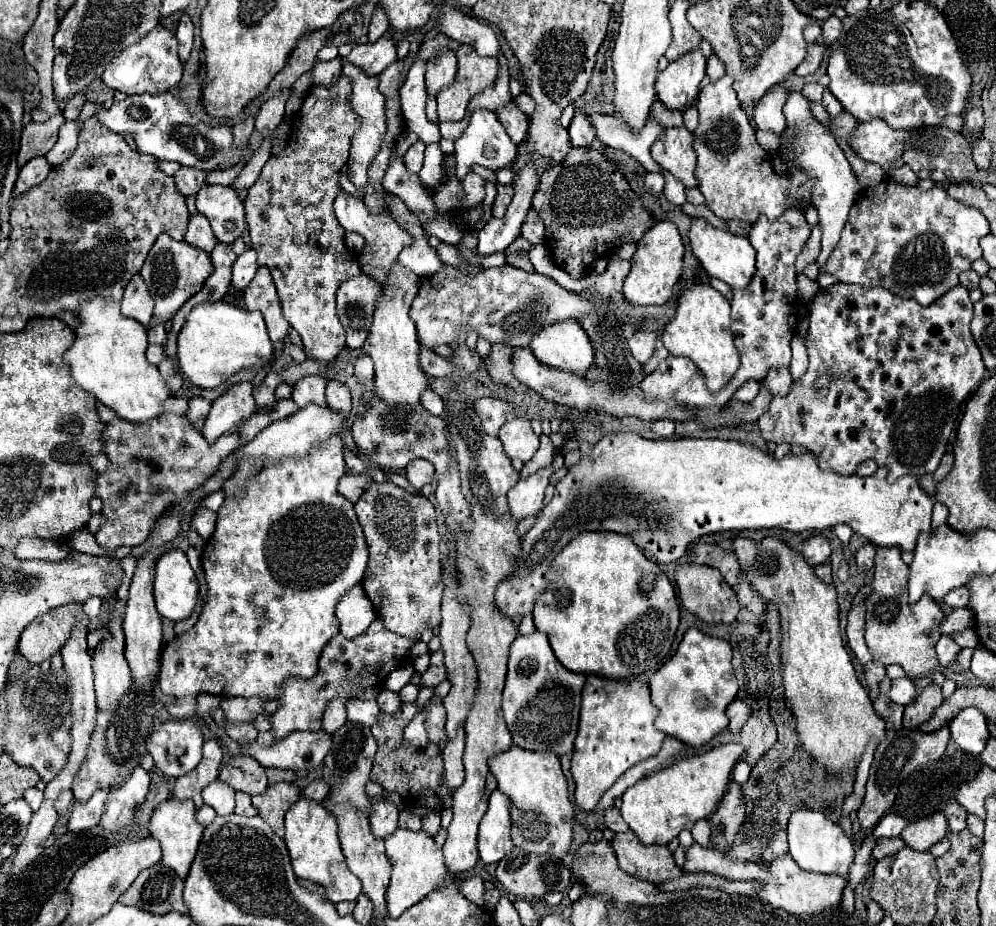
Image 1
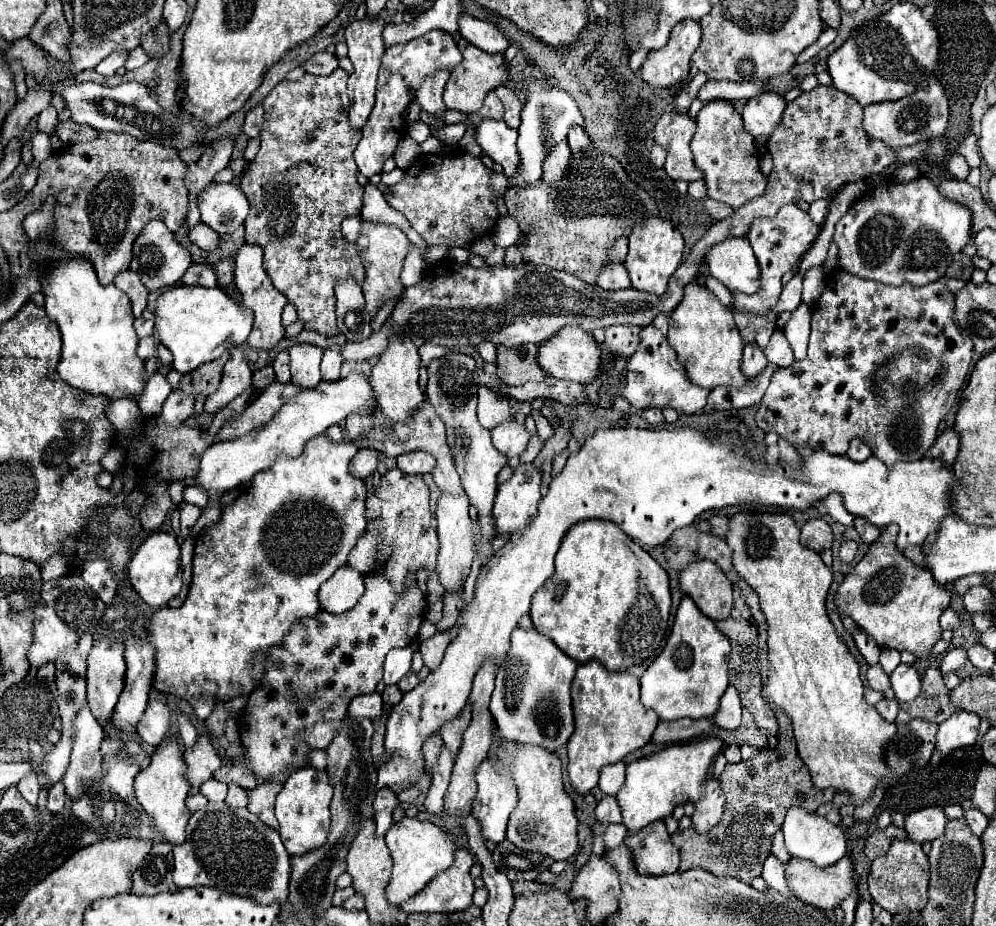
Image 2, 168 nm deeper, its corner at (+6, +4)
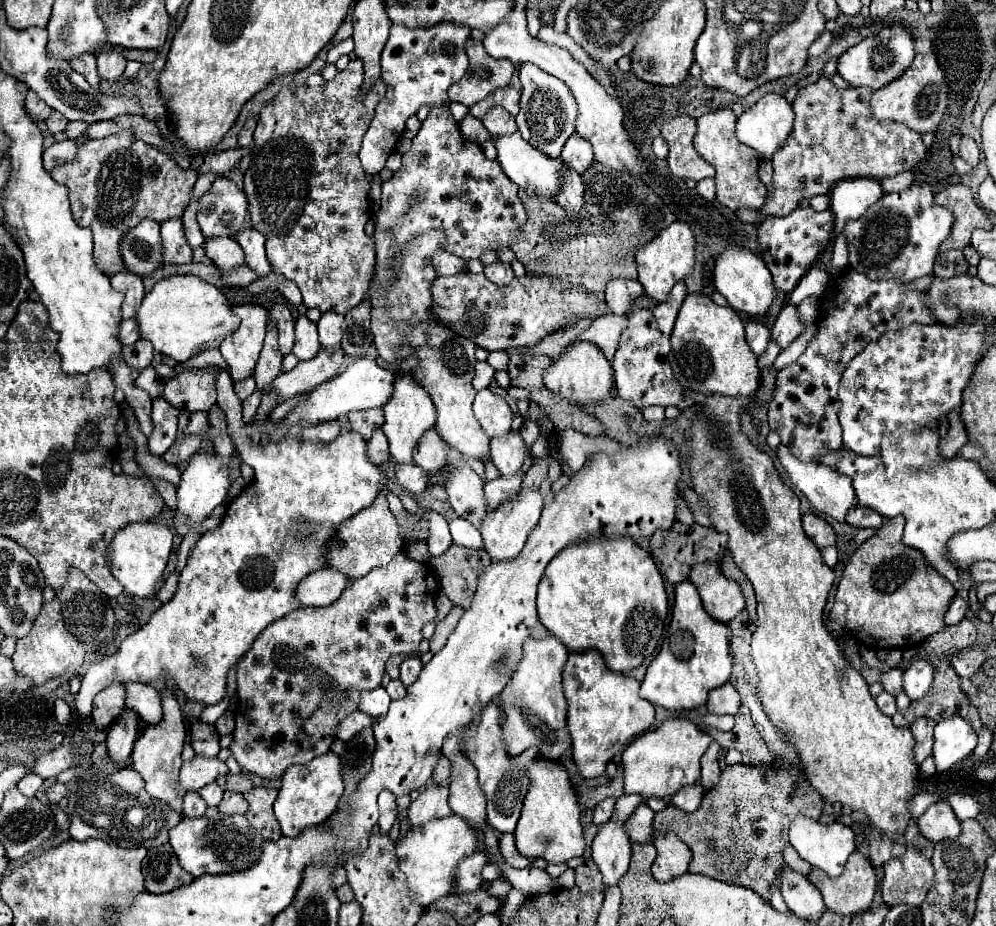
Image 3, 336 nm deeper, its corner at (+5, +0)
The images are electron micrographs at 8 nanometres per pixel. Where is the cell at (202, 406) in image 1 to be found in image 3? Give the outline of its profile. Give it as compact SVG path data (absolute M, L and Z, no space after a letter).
M165 398L153 400L151 420L153 420L153 432L149 436L149 450L151 454L165 454L167 448L175 442L177 436L177 408L173 408Z

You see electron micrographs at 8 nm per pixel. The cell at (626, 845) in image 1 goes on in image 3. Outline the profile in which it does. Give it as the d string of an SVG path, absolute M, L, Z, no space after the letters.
M655 830L653 844L657 848L657 858L651 868L655 880L667 882L687 872L693 852L677 834Z

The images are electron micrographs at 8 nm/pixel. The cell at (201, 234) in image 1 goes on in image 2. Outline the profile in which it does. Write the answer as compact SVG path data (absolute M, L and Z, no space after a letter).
M198 222L196 226L192 226L188 238L190 238L198 248L202 248L202 250L214 250L214 248L218 246L218 240L220 240L220 236L214 234L214 230L210 230L210 228L208 228L206 224L202 224L202 222Z

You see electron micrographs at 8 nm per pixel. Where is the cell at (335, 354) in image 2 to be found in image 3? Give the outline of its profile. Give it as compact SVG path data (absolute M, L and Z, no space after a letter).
M325 312L321 320L317 322L319 326L319 342L325 350L337 350L341 342L341 326L343 326L343 316L335 312Z

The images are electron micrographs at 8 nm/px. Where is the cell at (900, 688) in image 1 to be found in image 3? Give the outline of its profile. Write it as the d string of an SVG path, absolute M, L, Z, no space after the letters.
M915 660L903 674L903 688L911 700L923 698L933 682L933 666L927 660Z

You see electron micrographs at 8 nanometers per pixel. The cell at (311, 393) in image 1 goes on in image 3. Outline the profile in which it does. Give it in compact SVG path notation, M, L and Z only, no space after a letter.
M299 316L295 320L295 346L293 352L299 360L309 360L319 352L319 336L317 336L317 324L311 322L307 316Z

